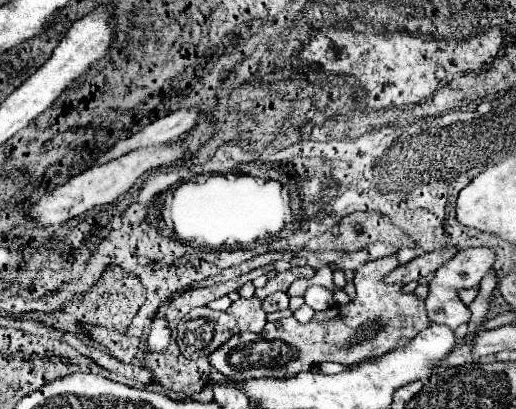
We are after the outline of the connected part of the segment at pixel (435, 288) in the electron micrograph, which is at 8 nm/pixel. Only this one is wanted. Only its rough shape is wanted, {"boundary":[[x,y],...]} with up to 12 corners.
{"boundary":[[490,248],[458,252],[428,284],[428,320],[456,330],[470,310],[464,288],[492,268]]}

